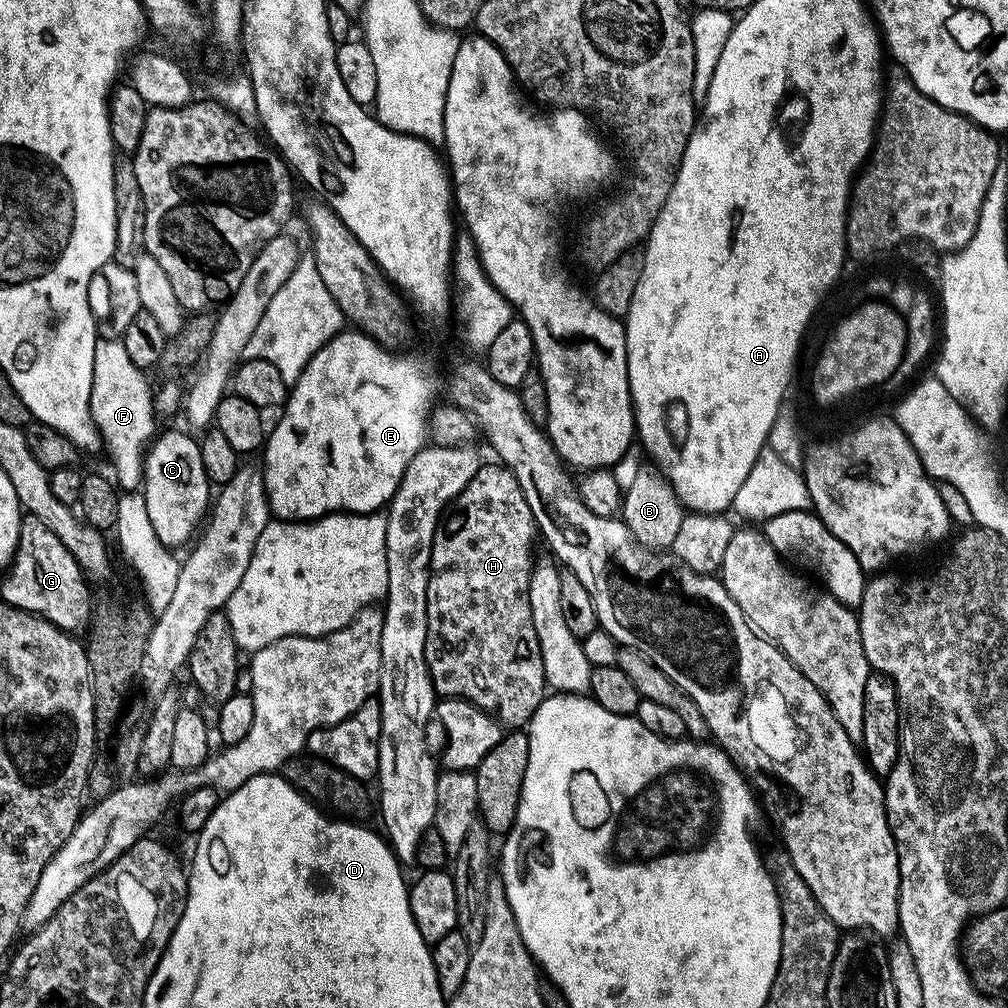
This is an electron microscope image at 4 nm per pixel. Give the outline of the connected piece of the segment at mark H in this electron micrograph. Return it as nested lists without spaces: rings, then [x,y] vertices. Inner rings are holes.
[[[499,462],[485,463],[470,478],[470,482],[452,501],[443,517],[442,526],[437,528],[432,547],[432,566],[428,578],[428,633],[426,634],[426,666],[432,679],[432,689],[437,697],[469,700],[483,712],[493,713],[501,725],[508,730],[520,730],[531,725],[532,715],[538,710],[546,695],[544,671],[542,670],[542,650],[538,646],[538,634],[534,634],[534,618],[530,618],[530,574],[534,563],[532,539],[537,539],[538,529],[530,506],[526,506],[526,494],[518,486],[518,478],[509,468]]]

